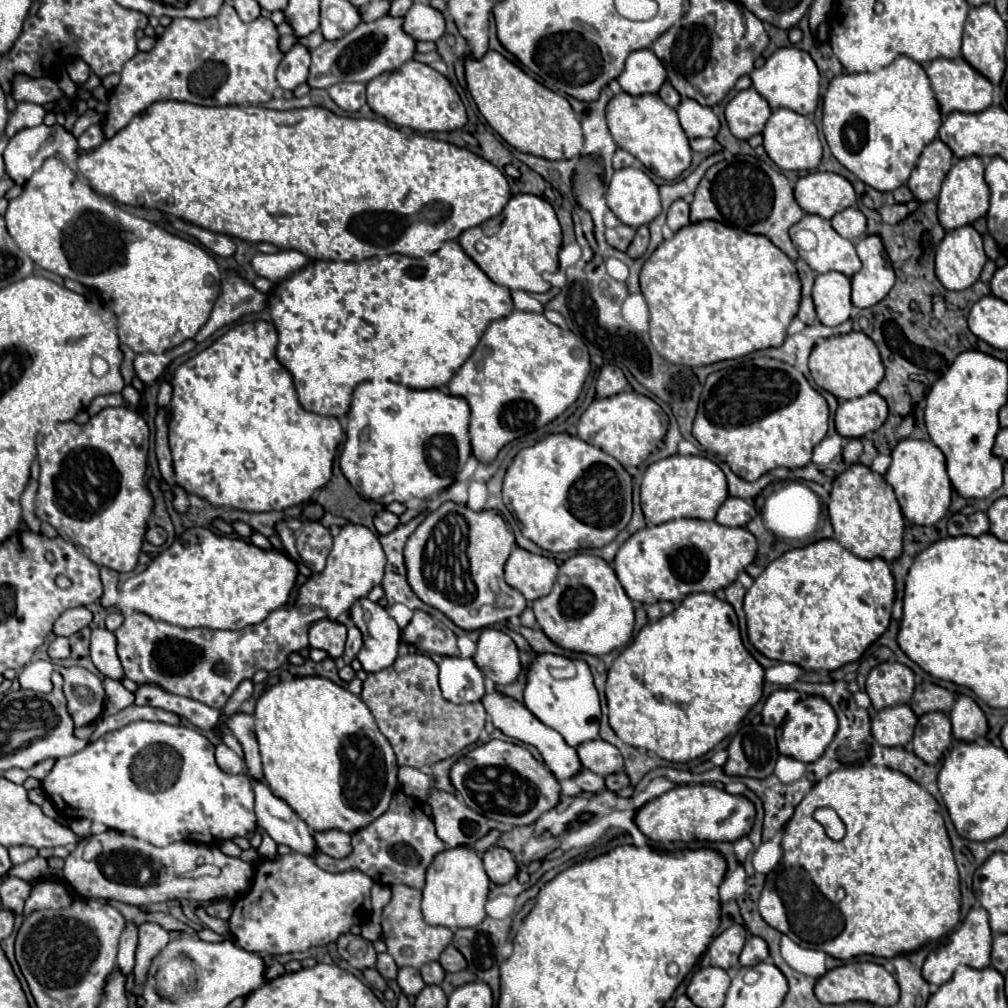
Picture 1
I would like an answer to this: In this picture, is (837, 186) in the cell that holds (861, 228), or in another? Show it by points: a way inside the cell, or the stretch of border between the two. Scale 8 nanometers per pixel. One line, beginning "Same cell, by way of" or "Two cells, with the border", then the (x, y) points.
Two cells, with the border (830, 220), (831, 218), (833, 218), (833, 216), (835, 216), (835, 214), (843, 212), (843, 210), (846, 210), (851, 206), (857, 206)

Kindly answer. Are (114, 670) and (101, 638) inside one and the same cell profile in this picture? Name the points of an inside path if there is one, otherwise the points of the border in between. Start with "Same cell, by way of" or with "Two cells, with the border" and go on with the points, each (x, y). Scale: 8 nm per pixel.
Same cell, by way of (111, 657)

